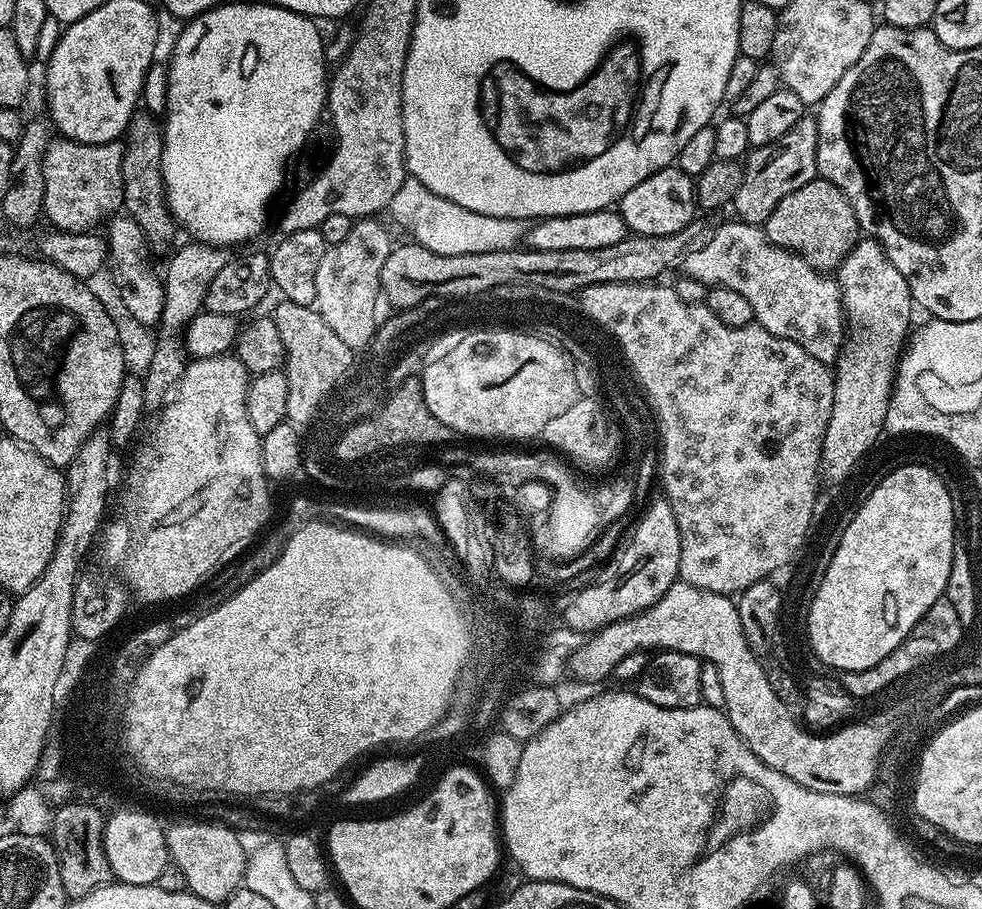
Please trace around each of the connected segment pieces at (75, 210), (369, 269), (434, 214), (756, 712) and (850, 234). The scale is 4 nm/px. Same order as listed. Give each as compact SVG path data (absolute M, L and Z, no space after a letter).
M63 138L53 139L43 160L44 168L44 210L43 215L53 229L61 232L86 232L95 229L96 223L107 221L111 214L121 211L124 202L122 182L123 143L83 144Z
M360 218L353 223L352 229L337 244L329 244L326 254L322 254L322 262L318 265L318 278L316 279L316 311L326 318L326 324L338 338L346 340L349 344L363 344L368 339L368 333L373 333L372 307L382 303L382 289L380 287L380 275L382 266L386 266L386 260L390 258L394 247L394 239L379 224L376 218Z
M408 176L398 188L389 215L410 234L415 243L436 254L476 254L508 251L517 247L527 235L528 224L522 219L494 218L468 210L434 194L416 177Z
M677 582L654 602L646 610L634 614L625 620L615 620L591 633L578 647L572 651L566 665L567 671L575 679L589 683L596 680L604 680L616 669L618 662L626 658L626 654L634 652L648 652L649 650L663 650L666 652L681 652L698 657L702 662L715 666L718 674L722 674L722 690L724 691L724 707L722 709L728 721L734 726L734 730L744 739L744 744L766 766L778 770L786 778L806 786L810 790L818 790L822 794L842 794L843 796L860 796L868 787L873 787L871 779L872 764L875 760L876 751L880 748L881 741L885 738L885 730L867 728L863 722L845 723L827 734L818 734L809 730L799 719L792 717L789 705L779 702L773 696L769 688L765 665L760 662L754 648L746 642L742 632L742 622L738 618L733 597L722 592L702 590L698 586L690 586L683 582Z
M823 178L806 182L806 186L802 186L802 190L794 190L794 194L786 194L786 198L774 206L774 214L770 214L762 227L777 248L798 252L802 259L815 264L820 270L839 269L861 235L856 211L849 206L842 190Z

